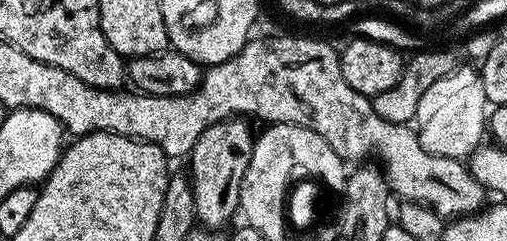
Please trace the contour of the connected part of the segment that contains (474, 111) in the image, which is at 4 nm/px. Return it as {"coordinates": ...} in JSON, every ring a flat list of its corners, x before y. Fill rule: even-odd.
{"coordinates":[[475,67,460,68,454,74,434,82,422,102,418,102,414,127,422,150,438,154,442,158,464,160,473,150,480,147,486,136,486,121,490,115,490,105,486,90,482,90,482,78]]}

